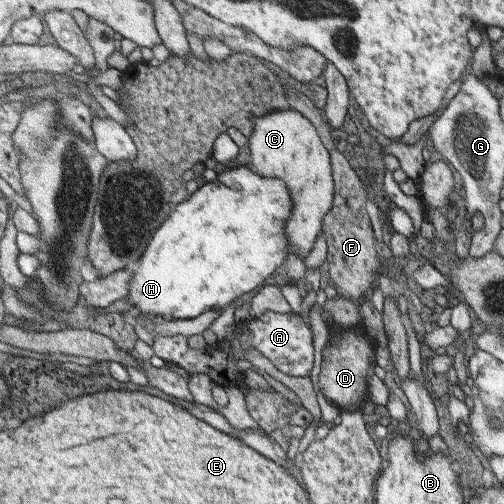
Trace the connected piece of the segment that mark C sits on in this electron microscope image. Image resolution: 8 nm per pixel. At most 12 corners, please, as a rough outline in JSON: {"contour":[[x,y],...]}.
{"contour":[[295,110],[247,137],[246,167],[287,186],[290,252],[307,256],[332,205],[329,152]]}

